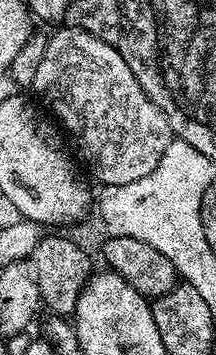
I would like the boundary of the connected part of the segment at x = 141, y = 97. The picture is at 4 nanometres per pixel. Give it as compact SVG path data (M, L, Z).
M79 27L58 28L61 29L48 37L43 62L31 87L37 91L36 99L71 137L80 163L93 171L98 185L123 186L147 178L159 166L163 150L175 139L167 118L147 98L135 74L131 74L131 66L119 58L119 50Z

